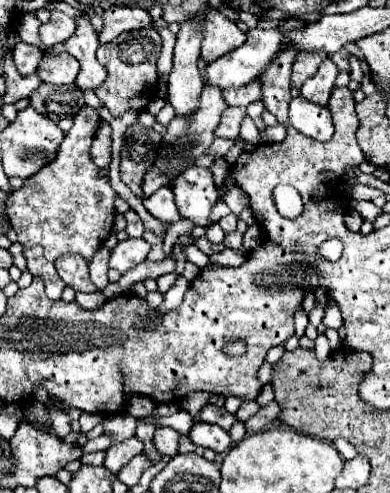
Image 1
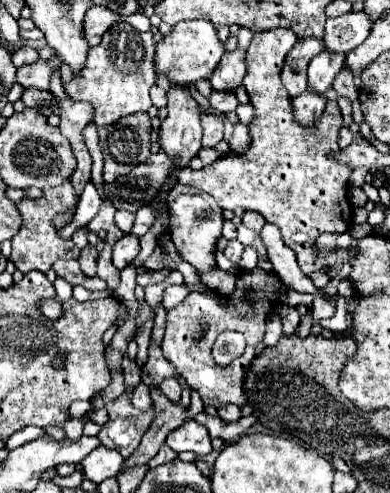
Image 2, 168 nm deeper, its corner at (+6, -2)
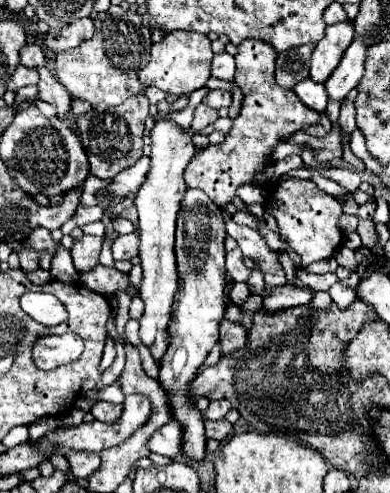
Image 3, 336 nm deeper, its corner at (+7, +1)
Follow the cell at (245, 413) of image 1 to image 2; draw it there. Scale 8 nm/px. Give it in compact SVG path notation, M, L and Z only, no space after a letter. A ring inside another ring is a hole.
M226 404L222 408L218 408L218 416L226 422L234 422L234 420L240 420L242 418L242 412L240 412L240 406L236 404Z

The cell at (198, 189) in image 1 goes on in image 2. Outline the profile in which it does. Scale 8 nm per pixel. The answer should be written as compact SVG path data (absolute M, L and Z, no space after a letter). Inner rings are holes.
M178 182L168 194L168 210L170 210L170 236L182 258L190 262L198 272L210 272L216 266L214 250L222 234L224 222L222 210L216 204L216 200L198 188L184 186Z

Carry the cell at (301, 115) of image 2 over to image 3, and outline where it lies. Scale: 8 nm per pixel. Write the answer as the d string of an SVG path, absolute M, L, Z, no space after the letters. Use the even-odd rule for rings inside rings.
M307 79L307 81L301 81L293 91L305 105L309 105L309 109L315 109L317 113L325 111L327 93L325 93L323 83L315 83L313 79Z

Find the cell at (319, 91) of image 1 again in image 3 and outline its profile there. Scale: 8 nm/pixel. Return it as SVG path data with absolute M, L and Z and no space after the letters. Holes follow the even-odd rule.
M347 21L329 25L325 29L325 37L315 45L311 53L311 79L317 83L325 83L333 69L339 65L345 49L353 41L353 25Z

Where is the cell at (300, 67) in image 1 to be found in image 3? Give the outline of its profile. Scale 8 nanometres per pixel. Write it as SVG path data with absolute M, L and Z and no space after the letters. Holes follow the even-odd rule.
M301 45L295 49L289 49L285 53L277 55L277 69L275 69L275 81L281 87L293 89L299 81L309 77L309 59L315 45Z

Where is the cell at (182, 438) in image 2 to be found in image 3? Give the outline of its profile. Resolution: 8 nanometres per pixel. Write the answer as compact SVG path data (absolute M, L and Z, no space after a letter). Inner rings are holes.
M169 421L151 435L151 439L147 441L147 447L151 453L175 457L181 453L181 435L183 435L181 425L177 421Z

